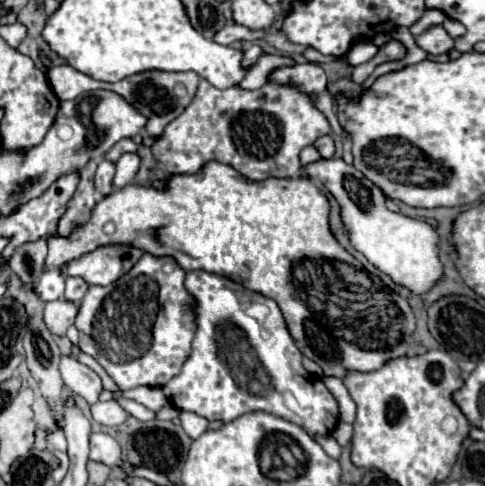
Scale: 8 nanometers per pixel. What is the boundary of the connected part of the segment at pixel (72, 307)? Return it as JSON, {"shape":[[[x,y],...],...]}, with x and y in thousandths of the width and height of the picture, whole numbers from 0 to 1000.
{"shape":[[[118,615],[118,619],[93,623],[89,656],[93,656],[97,677],[109,689],[130,693],[134,681],[151,669],[155,648],[159,648],[159,628],[155,623],[134,623],[134,615]]]}

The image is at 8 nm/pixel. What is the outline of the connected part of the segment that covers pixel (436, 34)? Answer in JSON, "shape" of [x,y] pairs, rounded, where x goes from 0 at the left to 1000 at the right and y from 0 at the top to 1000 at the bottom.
{"shape":[[[893,56],[860,76],[860,93],[889,113],[913,113],[934,101],[934,80],[913,56]]]}

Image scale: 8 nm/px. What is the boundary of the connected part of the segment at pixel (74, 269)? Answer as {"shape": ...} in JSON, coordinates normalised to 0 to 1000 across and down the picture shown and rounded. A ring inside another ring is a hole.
{"shape":[[[212,504],[188,521],[138,537],[126,549],[130,566],[167,570],[184,586],[225,586],[258,566],[291,529],[291,512],[274,504]]]}

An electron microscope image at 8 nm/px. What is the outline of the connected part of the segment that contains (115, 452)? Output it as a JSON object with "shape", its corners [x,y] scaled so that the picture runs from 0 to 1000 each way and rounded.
{"shape":[[[188,891],[188,949],[204,949],[225,961],[249,957],[245,912],[221,891]]]}

